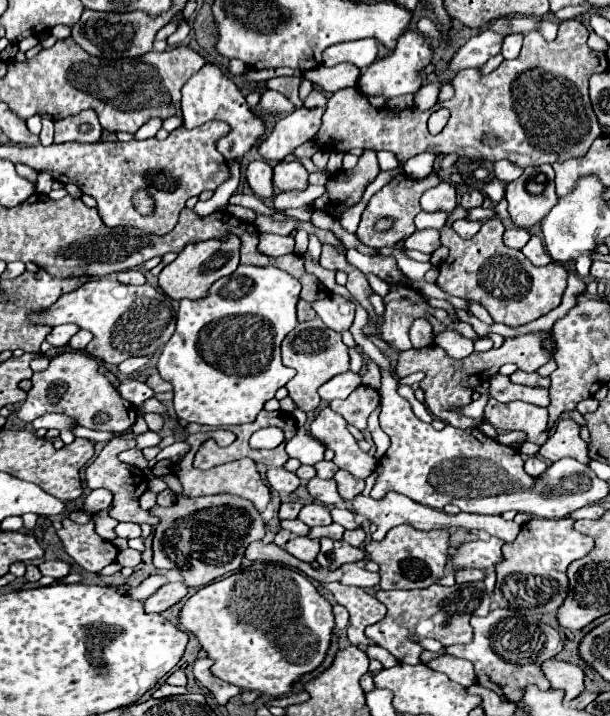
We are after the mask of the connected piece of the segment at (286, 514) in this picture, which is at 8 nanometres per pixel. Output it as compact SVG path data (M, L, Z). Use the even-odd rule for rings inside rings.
M288 502L288 504L282 504L280 506L280 520L292 520L292 518L298 518L298 512L300 512L300 508L302 508L302 504L298 504L298 502Z

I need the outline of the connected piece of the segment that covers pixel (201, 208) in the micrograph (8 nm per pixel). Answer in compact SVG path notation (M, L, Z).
M230 160L228 164L230 164L232 178L226 180L226 182L214 192L214 196L212 196L210 200L206 200L206 202L198 202L198 204L194 206L194 212L196 212L196 214L206 216L206 214L216 212L220 206L226 206L226 204L228 204L228 198L236 192L236 188L238 188L238 172L240 172L240 164L234 162L234 160Z

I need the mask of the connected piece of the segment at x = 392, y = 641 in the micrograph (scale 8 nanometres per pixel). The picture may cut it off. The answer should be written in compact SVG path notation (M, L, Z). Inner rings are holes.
M466 582L466 584L454 584L452 588L432 584L424 590L390 590L390 592L376 592L376 598L388 608L388 614L384 620L372 624L366 628L366 636L372 638L376 644L386 648L392 656L396 656L398 662L404 664L420 664L420 644L410 640L410 634L416 634L416 626L420 624L420 636L434 638L442 642L442 646L452 644L468 644L472 642L472 626L470 618L486 616L490 612L490 596L486 592L484 582Z

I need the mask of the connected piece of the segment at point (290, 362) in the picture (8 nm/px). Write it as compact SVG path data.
M320 318L300 322L282 342L282 362L284 366L290 366L296 370L296 376L286 384L290 398L296 402L296 406L304 412L316 410L320 404L318 388L328 382L332 376L342 374L350 368L350 354L348 346L342 342L342 336L334 330L328 330Z

